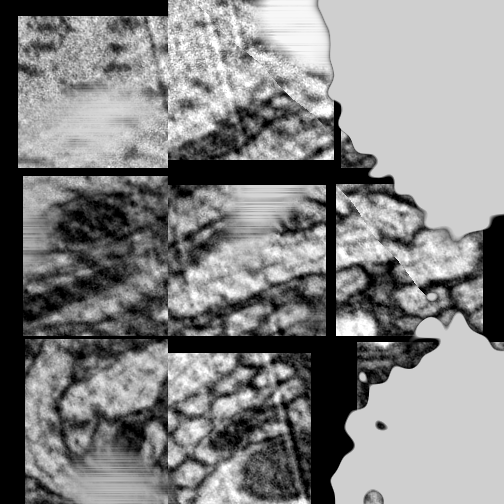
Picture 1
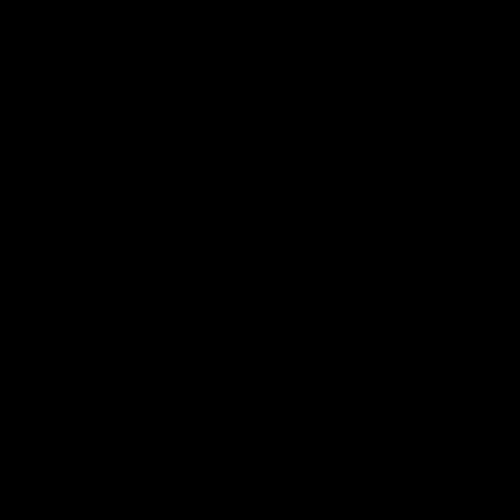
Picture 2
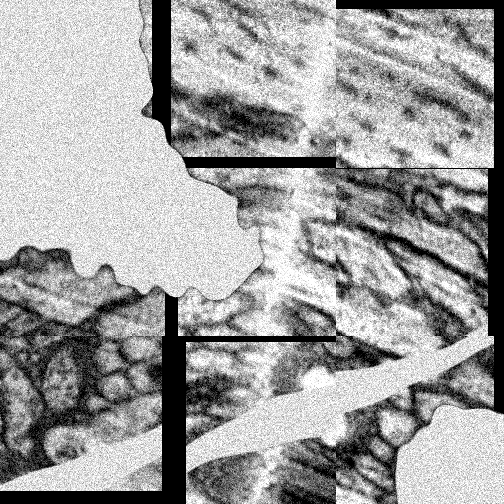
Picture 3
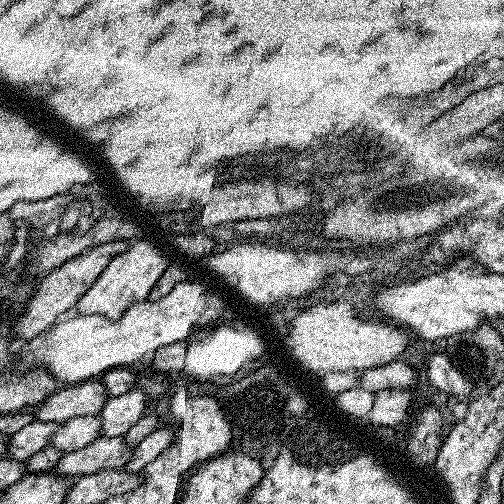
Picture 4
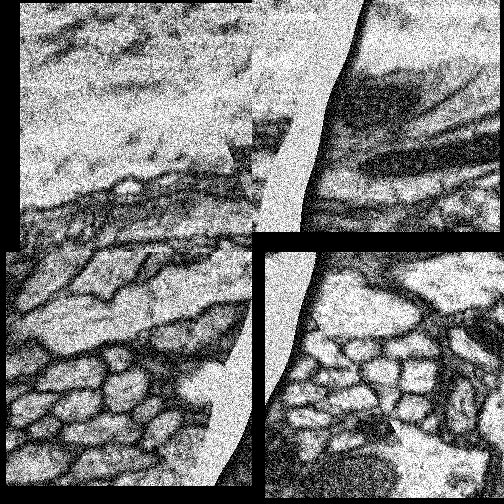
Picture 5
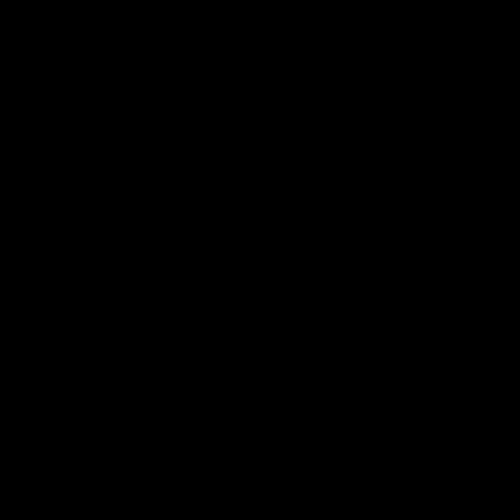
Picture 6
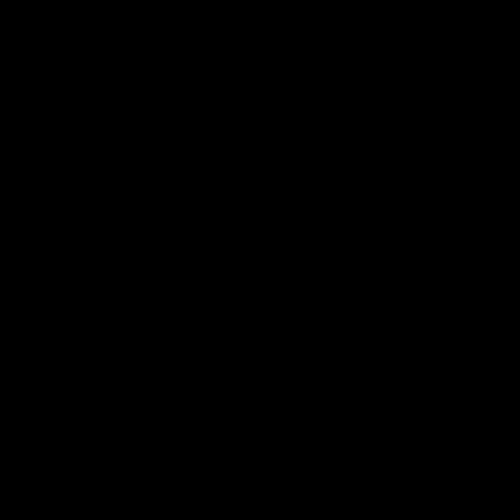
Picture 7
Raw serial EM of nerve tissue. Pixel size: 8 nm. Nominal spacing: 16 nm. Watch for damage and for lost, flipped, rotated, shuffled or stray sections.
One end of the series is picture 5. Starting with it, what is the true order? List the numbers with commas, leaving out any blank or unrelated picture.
5, 4, 1, 3

